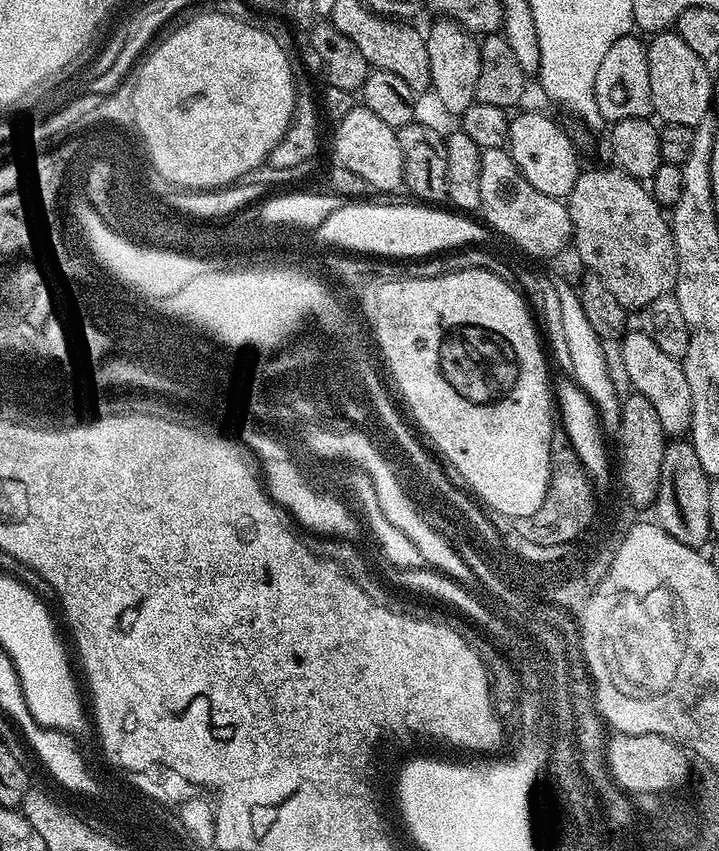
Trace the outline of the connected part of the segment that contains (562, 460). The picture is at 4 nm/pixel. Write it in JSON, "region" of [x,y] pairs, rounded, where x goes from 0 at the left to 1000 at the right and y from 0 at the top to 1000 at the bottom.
{"region":[[[782,501],[768,504],[762,543],[764,568],[768,570],[768,576],[755,602],[733,611],[732,618],[737,635],[745,635],[747,638],[779,638],[801,630],[801,625],[807,625],[807,620],[812,620],[818,613],[823,600],[818,555],[809,548],[804,533],[798,533],[798,524],[793,524],[793,510],[787,510]]]}

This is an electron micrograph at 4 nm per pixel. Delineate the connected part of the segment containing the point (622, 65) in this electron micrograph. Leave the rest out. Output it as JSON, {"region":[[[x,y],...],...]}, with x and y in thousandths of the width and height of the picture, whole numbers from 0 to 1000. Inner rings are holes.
{"region":[[[885,40],[860,45],[848,60],[837,68],[832,87],[826,92],[826,120],[832,120],[832,134],[843,143],[871,139],[903,140],[908,135],[904,115],[904,82],[901,81],[901,53]]]}

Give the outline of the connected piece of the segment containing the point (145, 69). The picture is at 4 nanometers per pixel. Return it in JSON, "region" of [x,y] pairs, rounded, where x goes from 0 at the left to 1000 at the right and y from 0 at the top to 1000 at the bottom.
{"region":[[[291,12],[242,34],[189,80],[196,87],[189,107],[195,149],[206,161],[217,193],[236,208],[235,215],[241,219],[273,216],[278,223],[323,219],[337,204],[366,194],[398,157],[412,119],[406,75],[395,62],[399,61],[396,53],[387,51],[377,36],[366,38],[353,29]]]}

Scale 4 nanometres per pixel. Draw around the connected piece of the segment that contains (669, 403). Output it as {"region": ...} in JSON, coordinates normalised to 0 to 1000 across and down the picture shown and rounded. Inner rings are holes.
{"region":[[[875,388],[861,401],[862,428],[873,441],[883,459],[904,468],[915,492],[921,495],[925,509],[935,515],[946,515],[957,508],[962,478],[960,477],[960,454],[954,449],[950,427],[942,420],[915,411],[915,405],[893,389]]]}

